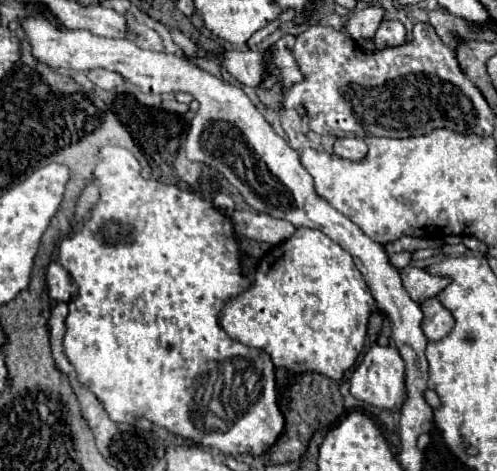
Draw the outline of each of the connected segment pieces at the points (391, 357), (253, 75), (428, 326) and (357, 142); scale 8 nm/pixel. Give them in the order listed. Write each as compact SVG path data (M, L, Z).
M373 344L367 350L363 362L353 372L349 386L351 386L351 396L355 396L361 402L367 402L367 404L381 408L381 410L399 408L405 400L405 362L399 356L399 350L393 346Z
M231 50L231 52L223 52L223 54L215 56L215 58L219 58L225 64L229 74L235 76L237 82L253 86L253 88L257 88L261 84L263 74L265 74L263 52Z
M431 298L431 300L425 300L421 304L421 310L423 310L423 322L421 322L421 328L423 328L423 334L429 342L439 342L443 340L443 336L447 336L455 324L451 312L447 308L441 306L439 300Z
M337 138L333 144L333 152L349 160L361 160L367 152L367 146L361 138Z

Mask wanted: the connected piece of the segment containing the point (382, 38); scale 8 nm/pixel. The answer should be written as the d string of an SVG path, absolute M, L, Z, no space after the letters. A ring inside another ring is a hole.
M383 20L375 32L375 48L387 48L387 46L399 46L405 42L405 28L399 20Z

